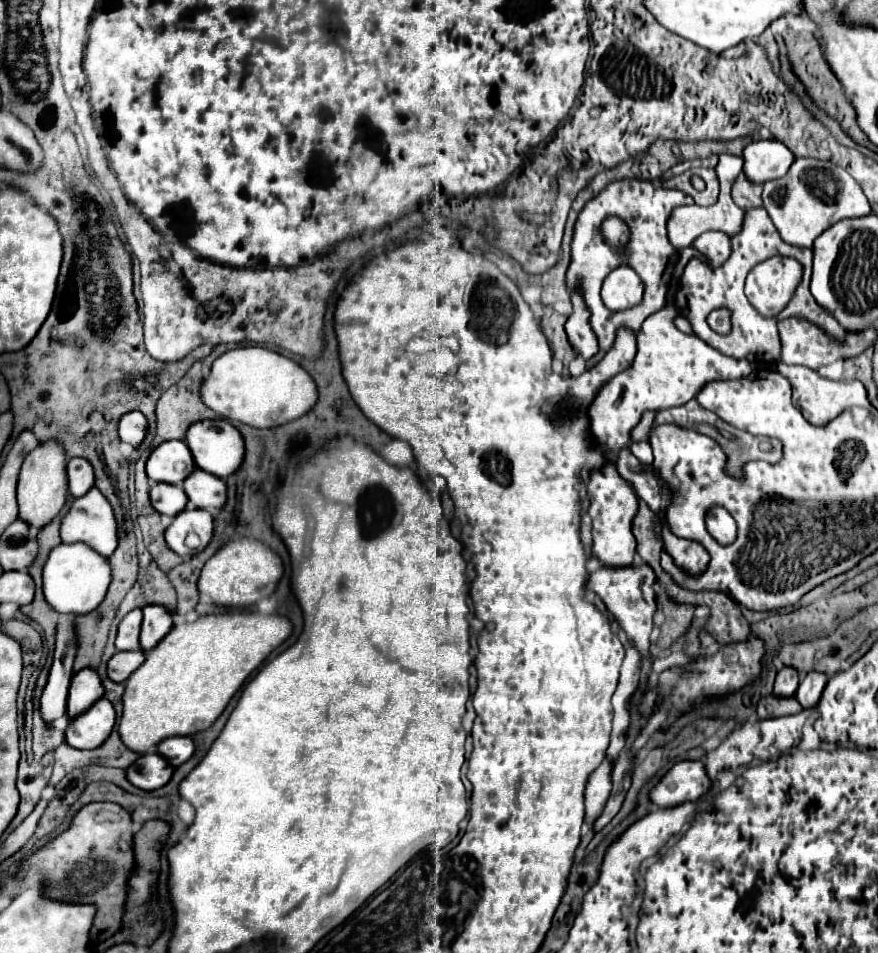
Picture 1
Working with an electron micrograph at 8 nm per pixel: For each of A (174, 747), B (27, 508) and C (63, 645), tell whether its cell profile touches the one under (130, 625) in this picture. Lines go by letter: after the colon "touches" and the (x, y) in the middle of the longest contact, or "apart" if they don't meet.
A: apart
B: apart
C: apart

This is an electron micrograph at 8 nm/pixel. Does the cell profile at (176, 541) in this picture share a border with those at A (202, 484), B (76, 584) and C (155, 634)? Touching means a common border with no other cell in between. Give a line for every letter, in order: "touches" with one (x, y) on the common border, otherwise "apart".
A: touches (200, 508)
B: apart
C: apart

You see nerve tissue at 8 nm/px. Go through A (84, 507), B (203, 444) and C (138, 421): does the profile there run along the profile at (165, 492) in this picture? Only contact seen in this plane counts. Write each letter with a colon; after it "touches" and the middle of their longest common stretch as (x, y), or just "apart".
A: apart
B: apart
C: apart

